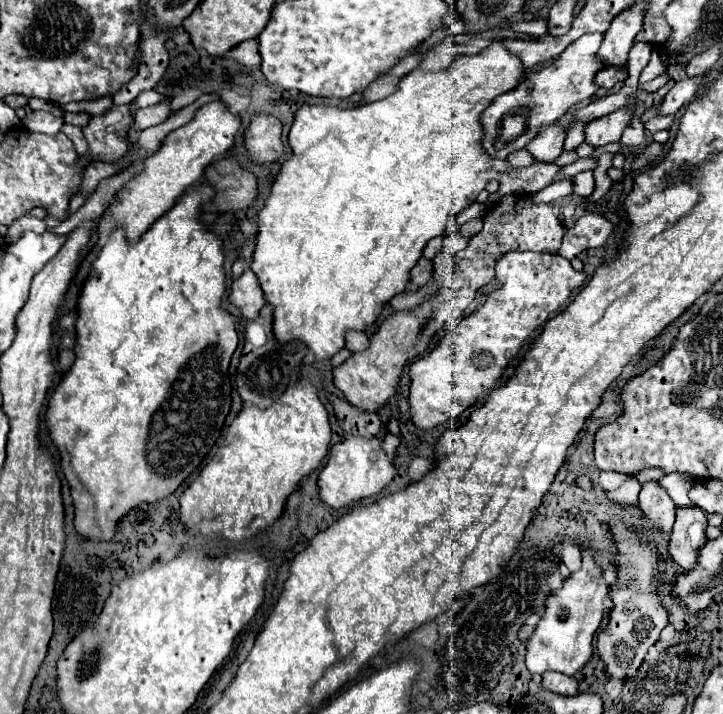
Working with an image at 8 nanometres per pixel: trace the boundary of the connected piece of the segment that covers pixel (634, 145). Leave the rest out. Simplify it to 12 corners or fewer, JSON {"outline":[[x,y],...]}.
{"outline":[[640,118],[624,130],[620,144],[634,152],[646,146]]}

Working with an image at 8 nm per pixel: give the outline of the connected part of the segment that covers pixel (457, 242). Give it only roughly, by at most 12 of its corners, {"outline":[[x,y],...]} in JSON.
{"outline":[[462,234],[446,236],[444,250],[450,256],[468,246],[468,238]]}

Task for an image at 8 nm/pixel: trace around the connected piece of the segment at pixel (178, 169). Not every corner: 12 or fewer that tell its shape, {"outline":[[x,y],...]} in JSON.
{"outline":[[222,100],[166,136],[120,190],[112,226],[138,240],[232,148]]}

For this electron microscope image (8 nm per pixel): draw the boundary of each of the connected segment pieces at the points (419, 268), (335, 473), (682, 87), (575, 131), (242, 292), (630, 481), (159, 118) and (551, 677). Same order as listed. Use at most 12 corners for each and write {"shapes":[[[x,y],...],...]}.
{"shapes":[[[420,258],[410,270],[410,286],[404,292],[418,292],[432,276],[432,262]],[[382,438],[330,448],[320,500],[342,508],[376,496],[396,468]],[[706,76],[684,78],[664,96],[660,114],[674,114],[694,98]],[[576,122],[568,130],[564,150],[582,144],[586,122]],[[246,270],[228,300],[254,320],[266,304],[258,278]],[[636,476],[626,478],[610,500],[622,506],[636,506],[640,482]],[[170,104],[138,108],[134,130],[146,130],[170,116]],[[546,672],[542,686],[562,696],[578,694],[578,680],[560,672]]]}

